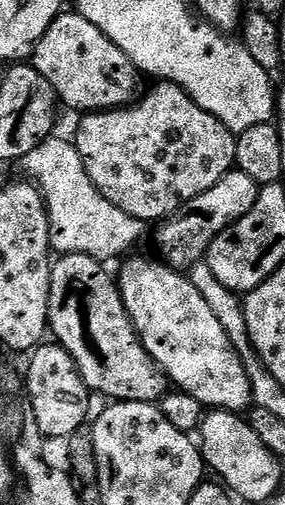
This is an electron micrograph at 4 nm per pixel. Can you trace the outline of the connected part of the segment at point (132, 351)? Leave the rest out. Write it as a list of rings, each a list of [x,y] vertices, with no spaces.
[[[84,254],[59,255],[50,269],[50,297],[48,298],[49,331],[53,339],[76,362],[80,378],[84,378],[91,393],[107,396],[110,402],[144,402],[158,404],[168,391],[166,373],[152,357],[138,337],[138,331],[130,321],[128,310],[122,301],[118,281],[106,273],[107,265],[101,260],[93,260]]]

